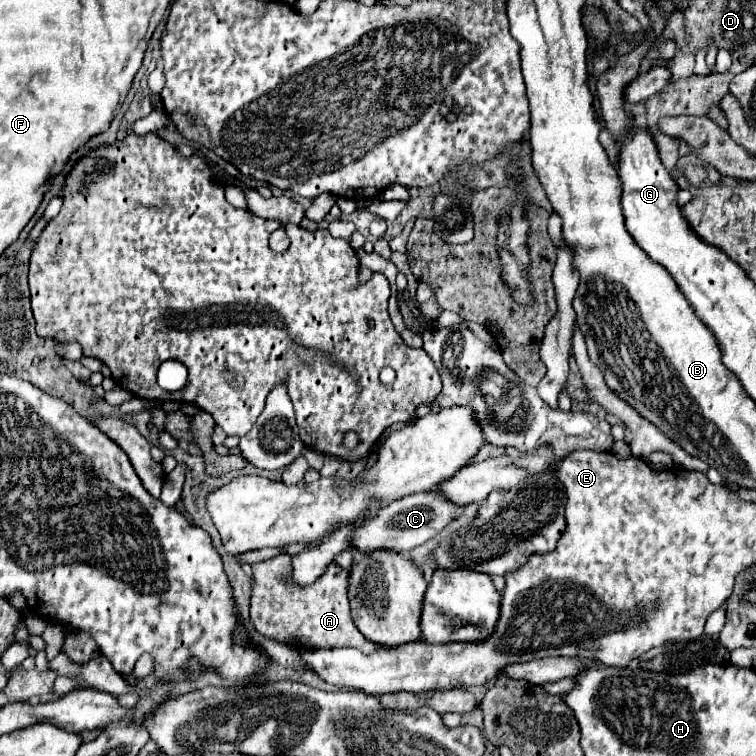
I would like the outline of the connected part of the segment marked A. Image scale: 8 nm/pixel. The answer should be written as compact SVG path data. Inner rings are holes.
M284 553L252 565L250 621L260 635L298 649L356 647L362 653L374 653L382 645L368 641L354 625L346 589L348 571L336 563L332 563L312 585L296 585L292 581L292 555Z

